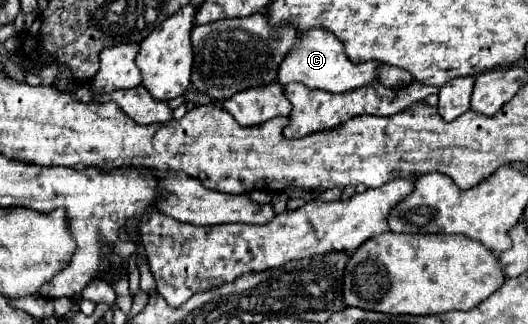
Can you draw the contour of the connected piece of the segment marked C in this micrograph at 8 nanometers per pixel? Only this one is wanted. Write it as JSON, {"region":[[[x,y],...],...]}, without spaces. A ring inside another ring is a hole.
{"region":[[[312,28],[310,32],[298,34],[298,42],[290,48],[290,52],[284,56],[280,68],[278,68],[278,82],[282,86],[298,82],[308,88],[320,88],[320,90],[330,90],[330,92],[348,92],[360,86],[368,86],[370,82],[378,80],[376,70],[378,62],[364,62],[364,64],[354,64],[348,60],[344,46],[338,38],[332,38],[334,34],[322,28]]]}

